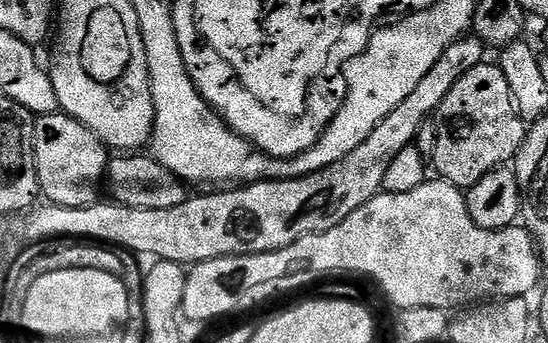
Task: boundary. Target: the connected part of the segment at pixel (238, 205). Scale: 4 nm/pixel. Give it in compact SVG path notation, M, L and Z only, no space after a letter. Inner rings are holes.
M458 38L439 60L435 60L431 72L419 80L415 92L411 92L387 120L381 121L379 128L375 128L355 152L314 174L250 182L240 188L222 189L225 190L222 194L205 194L202 198L191 196L176 208L163 208L160 212L131 208L112 200L98 200L79 208L38 205L24 215L21 234L29 242L41 242L44 238L92 240L137 256L150 254L153 260L177 262L186 268L228 254L262 254L287 248L287 244L295 244L295 240L303 236L335 228L335 224L347 220L351 212L382 193L383 176L395 156L416 143L419 128L440 111L443 100L447 100L447 92L451 92L471 68L486 61L485 53L487 47L480 38Z

